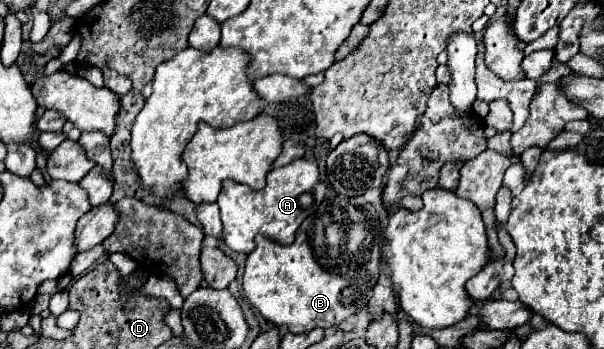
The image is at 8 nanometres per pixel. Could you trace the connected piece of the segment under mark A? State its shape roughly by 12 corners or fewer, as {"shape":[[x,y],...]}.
{"shape":[[318,165],[272,169],[262,191],[224,181],[222,239],[250,253],[256,235],[290,245],[318,209]]}

